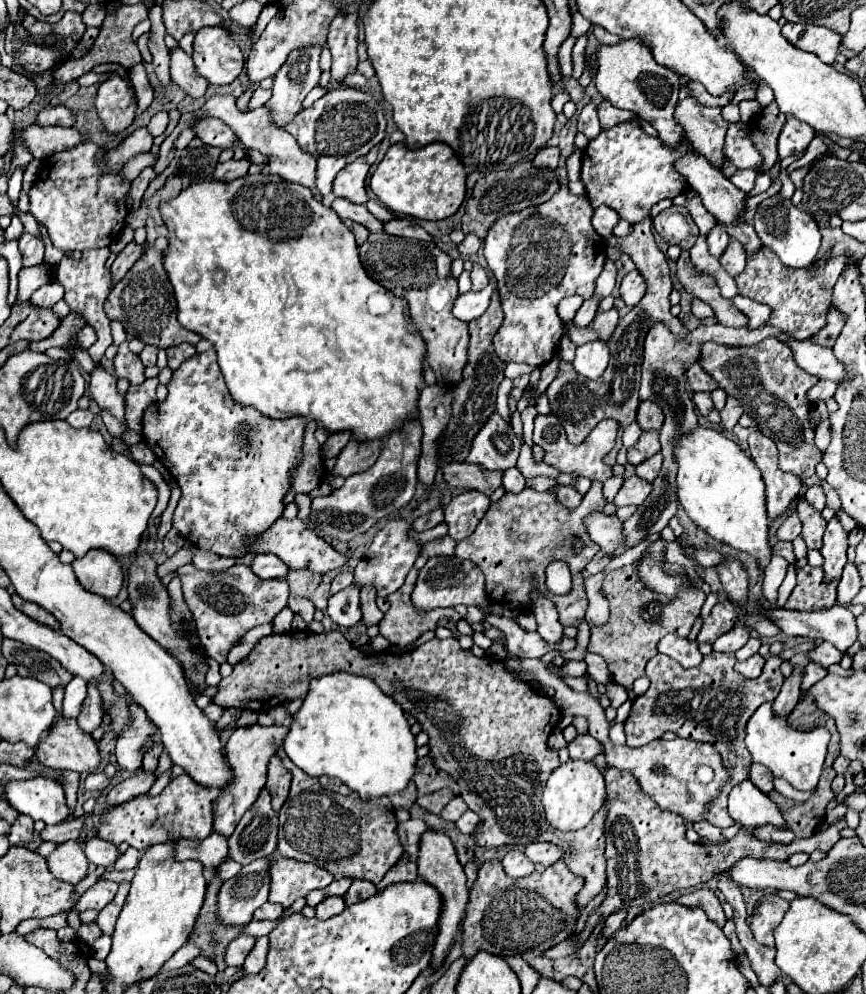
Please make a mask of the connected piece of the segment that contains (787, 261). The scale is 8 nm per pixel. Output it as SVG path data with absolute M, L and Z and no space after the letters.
M779 194L759 204L755 214L755 232L763 240L763 246L767 246L789 268L809 268L821 248L821 230L817 220L809 212L793 206L791 200L783 200Z

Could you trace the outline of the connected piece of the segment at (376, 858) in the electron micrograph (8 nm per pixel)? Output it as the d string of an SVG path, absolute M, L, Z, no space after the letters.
M283 750L277 754L283 758L285 768L293 774L291 794L279 810L281 834L277 834L277 854L311 862L331 872L333 878L351 876L377 884L405 852L397 836L397 820L391 800L385 798L375 800L375 804L363 804L355 792L349 796L327 792L319 786L317 778L307 776L291 764Z

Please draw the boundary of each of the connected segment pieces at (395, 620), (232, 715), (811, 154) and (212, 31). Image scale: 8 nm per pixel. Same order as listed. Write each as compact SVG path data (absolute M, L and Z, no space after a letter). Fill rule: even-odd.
M411 569L406 577L404 584L393 594L389 596L391 608L385 612L383 620L379 622L379 632L393 642L393 646L407 646L413 640L417 640L423 632L435 630L439 626L439 620L447 618L453 624L461 620L455 608L441 610L441 612L419 612L411 604L411 590L418 578L419 570Z
M225 708L223 716L221 716L221 718L215 722L215 726L217 726L219 730L223 730L227 724L235 722L235 720L239 718L239 714L241 714L241 710L237 710L237 708Z
M815 137L809 144L806 154L797 161L794 161L786 169L788 175L795 169L799 167L806 166L811 161L813 161L819 154L827 151L827 146L825 142L820 137Z
M223 26L201 28L193 42L193 62L209 84L229 84L243 70L243 54Z

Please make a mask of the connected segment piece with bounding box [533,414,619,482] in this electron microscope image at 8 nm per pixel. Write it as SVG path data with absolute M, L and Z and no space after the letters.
M537 414L535 418L535 432L533 432L533 442L539 444L545 450L545 464L551 464L555 468L559 468L561 472L575 472L579 476L585 476L589 480L599 480L605 482L611 476L611 466L603 464L603 456L615 446L615 436L617 436L617 428L619 424L615 424L615 420L603 420L599 422L591 434L581 442L581 444L571 444L565 436L565 430L561 426L561 422L557 420L557 416L553 414Z

